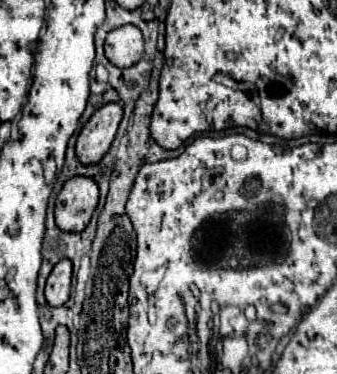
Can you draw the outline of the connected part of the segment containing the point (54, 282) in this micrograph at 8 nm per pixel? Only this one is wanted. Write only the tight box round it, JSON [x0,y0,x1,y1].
[46,259,72,307]

